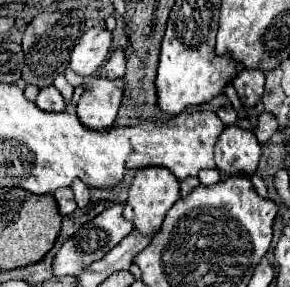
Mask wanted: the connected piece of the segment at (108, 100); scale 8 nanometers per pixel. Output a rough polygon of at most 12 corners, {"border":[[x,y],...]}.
{"border":[[91,77],[77,105],[89,129],[109,129],[121,79]]}

